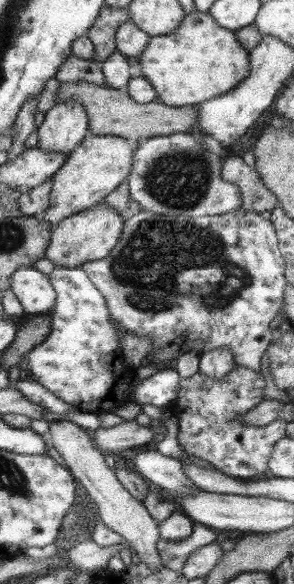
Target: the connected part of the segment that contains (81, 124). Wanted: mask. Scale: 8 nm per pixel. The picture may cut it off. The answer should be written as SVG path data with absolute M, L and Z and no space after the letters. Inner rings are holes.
M60 102L44 115L35 132L41 150L68 155L85 138L88 116L79 102Z

